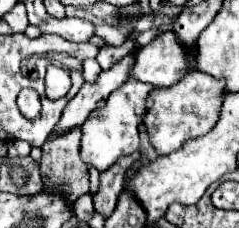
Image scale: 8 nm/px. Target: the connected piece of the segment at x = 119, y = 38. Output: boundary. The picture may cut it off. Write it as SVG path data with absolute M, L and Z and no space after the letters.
M101 25L96 27L96 35L100 35L108 45L122 45L126 35L130 33L130 27L122 27L122 25Z

